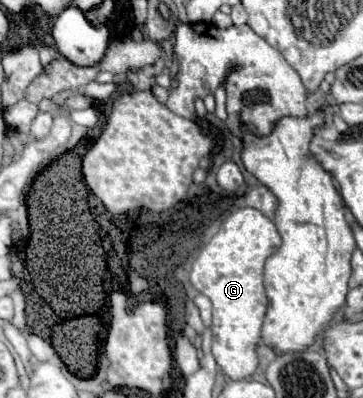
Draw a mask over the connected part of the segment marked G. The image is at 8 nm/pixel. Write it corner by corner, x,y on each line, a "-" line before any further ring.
241,207
219,227
217,235
199,253
191,269
191,285
213,303
213,357
231,379
249,379
257,369
257,343
267,311
263,265
281,247
281,235
271,219
253,207

